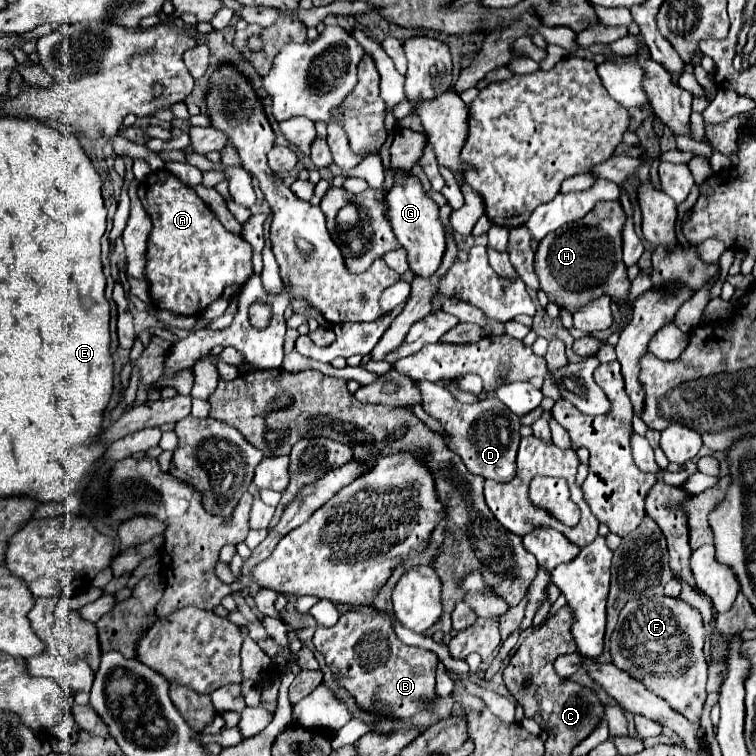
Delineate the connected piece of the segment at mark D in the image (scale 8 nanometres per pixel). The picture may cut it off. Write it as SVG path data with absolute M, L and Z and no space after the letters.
M418 382L418 388L422 390L422 408L436 418L448 438L450 450L458 452L462 462L472 474L478 474L486 480L496 482L510 482L516 476L516 452L520 444L520 418L510 414L502 402L496 398L484 398L476 404L464 404L458 402L444 386L434 382Z

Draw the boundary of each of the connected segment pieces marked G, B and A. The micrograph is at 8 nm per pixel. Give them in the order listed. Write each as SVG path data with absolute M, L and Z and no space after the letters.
M406 172L404 176L406 178L398 178L392 190L386 194L388 220L398 242L408 250L410 268L418 276L428 278L430 274L434 274L434 270L438 270L446 250L444 224L440 220L440 206L428 196L428 192L422 188L422 182L412 172Z
M344 612L330 628L316 624L314 646L326 656L326 664L334 672L338 684L368 712L372 710L374 714L388 714L408 722L414 714L426 710L428 702L436 698L436 654L400 642L388 616Z
M158 170L148 174L140 186L138 196L146 214L152 220L152 230L148 234L146 250L146 280L150 284L150 298L158 310L170 310L182 316L200 316L214 300L218 300L224 288L232 284L244 284L252 274L252 246L238 234L228 232L220 220L208 210L206 202L196 196L196 192L178 180L168 170Z

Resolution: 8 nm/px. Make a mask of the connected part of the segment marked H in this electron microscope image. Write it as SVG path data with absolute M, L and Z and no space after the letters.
M592 210L582 222L586 228L578 232L546 236L540 242L534 266L542 290L552 302L568 312L574 312L604 294L608 294L614 304L626 306L630 296L630 280L622 262L622 226L626 222L626 214L622 210Z

